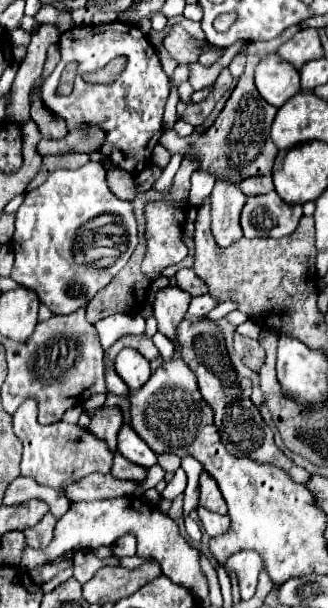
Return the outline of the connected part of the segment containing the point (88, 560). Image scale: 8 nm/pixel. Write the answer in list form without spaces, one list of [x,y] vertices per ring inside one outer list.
[[[78,551],[74,555],[74,577],[80,581],[80,583],[86,583],[94,577],[94,573],[100,569],[100,567],[106,567],[106,565],[120,565],[120,557],[112,555],[112,557],[106,557],[106,559],[98,559],[92,551]]]

